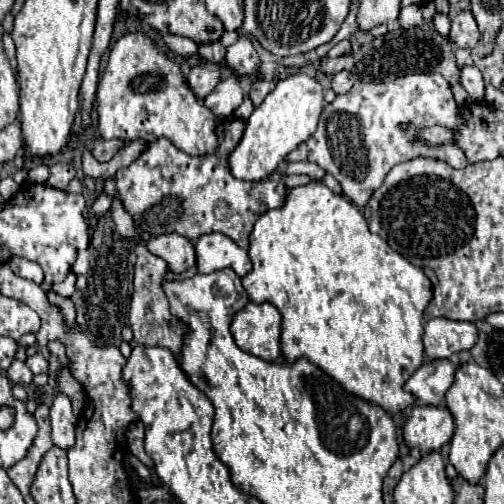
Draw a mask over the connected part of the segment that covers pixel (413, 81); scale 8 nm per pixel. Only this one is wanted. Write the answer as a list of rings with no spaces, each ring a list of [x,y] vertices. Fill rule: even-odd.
[[[408,74],[380,84],[358,80],[348,94],[336,96],[332,104],[324,106],[318,130],[292,150],[286,156],[286,162],[308,160],[318,164],[340,182],[344,196],[348,196],[358,208],[366,206],[374,190],[382,186],[386,174],[400,162],[408,162],[412,158],[436,158],[448,162],[452,168],[464,168],[468,164],[458,146],[448,144],[430,148],[424,142],[416,142],[410,134],[400,130],[402,122],[410,122],[414,128],[432,124],[456,128],[460,118],[450,84],[440,74]]]

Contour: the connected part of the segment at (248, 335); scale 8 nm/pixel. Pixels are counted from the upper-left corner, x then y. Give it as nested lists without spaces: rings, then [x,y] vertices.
[[[248,302],[246,308],[234,316],[230,330],[238,348],[244,352],[270,362],[280,358],[282,314],[270,302]]]

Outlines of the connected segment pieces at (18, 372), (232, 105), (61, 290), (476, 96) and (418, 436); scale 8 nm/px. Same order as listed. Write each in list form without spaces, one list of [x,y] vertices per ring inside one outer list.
[[[14,360],[6,374],[8,374],[8,378],[10,378],[12,384],[20,384],[20,386],[32,384],[32,378],[34,378],[34,374],[28,370],[28,366],[22,360]]]
[[[226,76],[218,82],[216,90],[212,90],[212,94],[208,94],[208,98],[204,100],[204,104],[220,118],[228,118],[234,114],[234,110],[242,104],[244,100],[244,90],[240,88],[240,82],[236,76]]]
[[[70,272],[70,274],[66,276],[66,280],[64,280],[64,282],[60,282],[60,284],[54,284],[54,286],[52,286],[52,292],[54,292],[54,294],[58,294],[58,296],[62,296],[62,298],[70,298],[70,296],[72,296],[72,292],[74,292],[74,282],[76,282],[76,276]]]
[[[476,66],[460,68],[460,84],[464,86],[464,90],[468,92],[468,96],[474,102],[482,102],[482,98],[484,98],[484,80],[482,80],[482,74]]]
[[[416,404],[406,418],[402,430],[408,448],[416,448],[422,454],[430,454],[450,442],[454,432],[454,420],[446,406]]]

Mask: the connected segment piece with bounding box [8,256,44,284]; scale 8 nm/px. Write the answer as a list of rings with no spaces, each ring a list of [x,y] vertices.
[[[12,256],[12,258],[8,260],[8,264],[10,264],[10,268],[12,268],[18,276],[22,276],[22,278],[26,278],[26,280],[32,280],[32,282],[36,282],[36,284],[42,284],[44,272],[42,272],[42,268],[40,268],[36,262],[30,262],[30,260],[20,258],[20,256]]]

